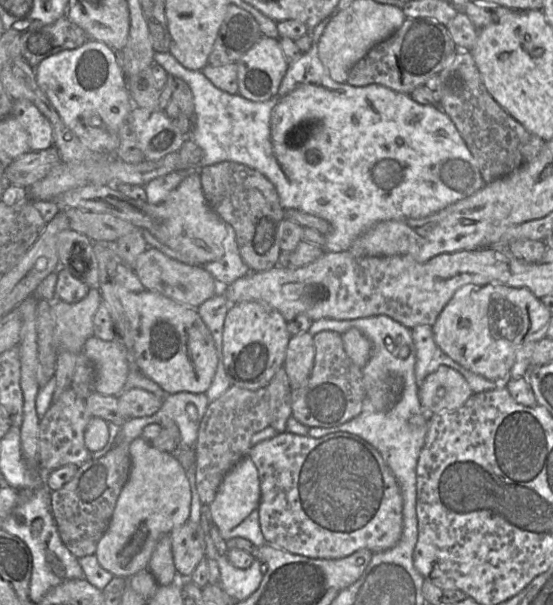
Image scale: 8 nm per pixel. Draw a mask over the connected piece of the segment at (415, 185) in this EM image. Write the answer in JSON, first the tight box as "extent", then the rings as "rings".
{"extent":[154,42,485,251],"rings":[[[312,42],[310,50],[289,64],[277,94],[265,102],[250,101],[239,94],[229,94],[218,89],[201,70],[186,69],[170,52],[155,52],[154,63],[162,66],[169,75],[184,80],[192,90],[194,112],[190,116],[192,130],[189,139],[203,151],[203,158],[199,164],[200,169],[223,161],[232,161],[259,171],[275,186],[284,209],[297,209],[324,219],[330,224],[331,230],[325,236],[325,251],[347,251],[357,237],[380,221],[427,217],[473,195],[485,185],[476,159],[451,118],[438,105],[422,105],[414,101],[408,94],[396,92],[379,84],[356,87],[347,83],[335,82],[319,59],[317,43]]]}

